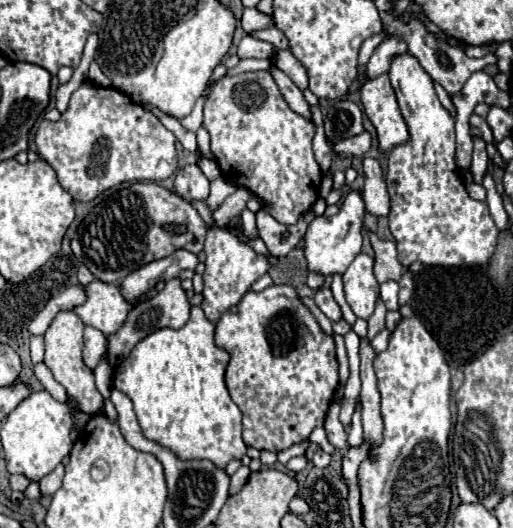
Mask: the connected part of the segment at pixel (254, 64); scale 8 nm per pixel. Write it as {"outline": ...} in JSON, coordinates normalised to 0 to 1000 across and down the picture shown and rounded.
{"outline":[[[470,112],[464,123],[442,134],[444,142],[458,142],[474,136],[520,134],[532,121],[526,112]]]}

